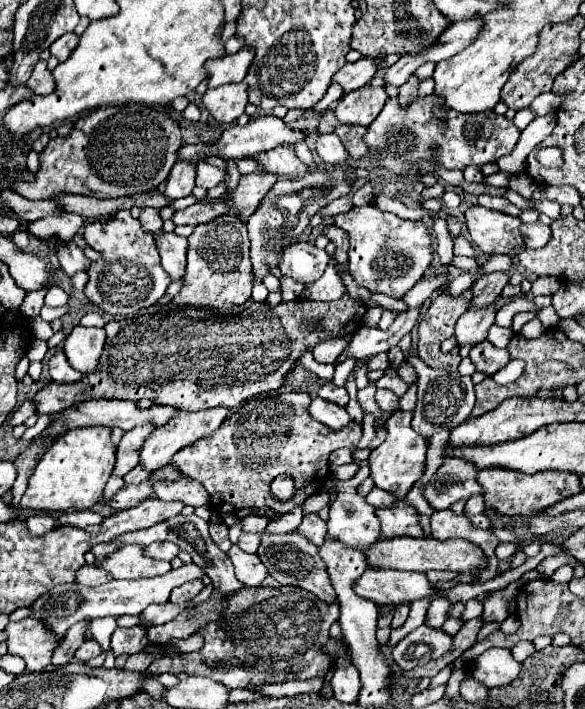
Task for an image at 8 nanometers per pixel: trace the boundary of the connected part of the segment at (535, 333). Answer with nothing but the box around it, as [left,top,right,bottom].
[520,319,544,339]

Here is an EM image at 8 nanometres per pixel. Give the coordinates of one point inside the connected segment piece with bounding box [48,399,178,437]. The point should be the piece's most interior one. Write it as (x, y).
(124, 414)

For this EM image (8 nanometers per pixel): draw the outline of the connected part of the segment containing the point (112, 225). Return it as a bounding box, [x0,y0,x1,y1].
[84,211,170,317]

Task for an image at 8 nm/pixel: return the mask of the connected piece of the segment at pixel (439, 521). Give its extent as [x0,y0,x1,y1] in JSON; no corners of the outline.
[430,509,498,557]

